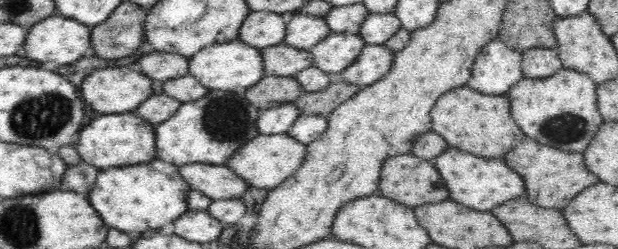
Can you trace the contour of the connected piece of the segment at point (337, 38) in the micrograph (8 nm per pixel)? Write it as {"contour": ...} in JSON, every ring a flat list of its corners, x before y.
{"contour":[[330,32,310,50,313,65,334,79,339,78,343,69,360,55,364,46,359,34]]}

